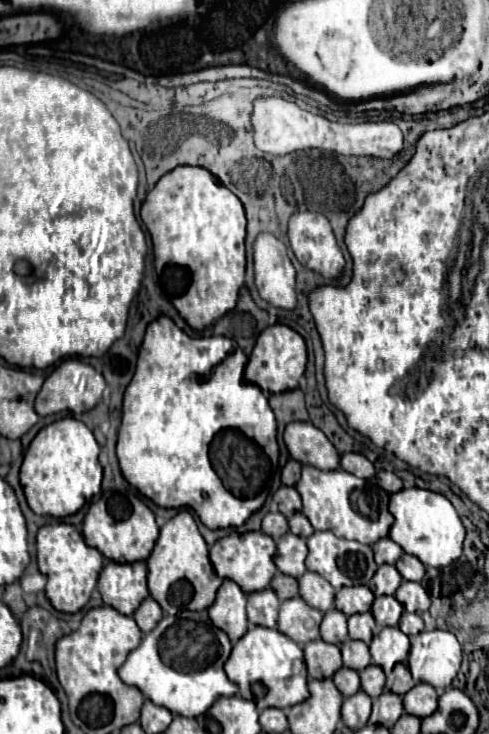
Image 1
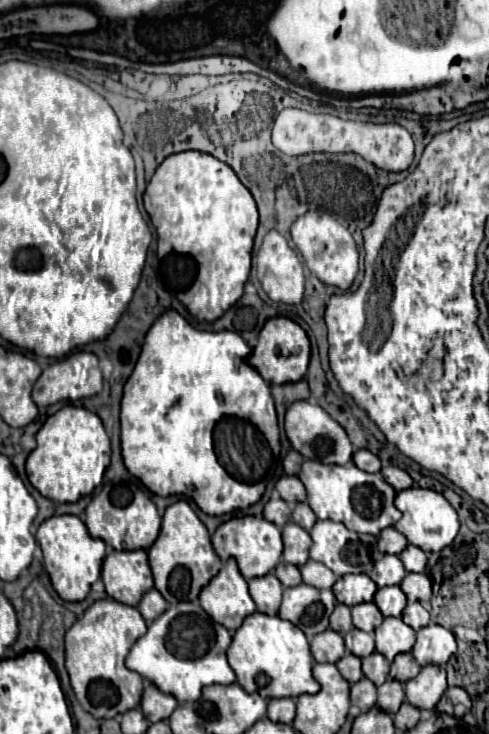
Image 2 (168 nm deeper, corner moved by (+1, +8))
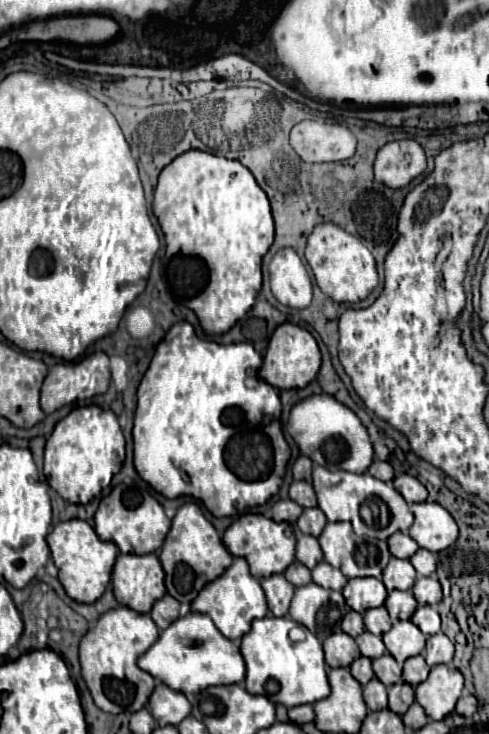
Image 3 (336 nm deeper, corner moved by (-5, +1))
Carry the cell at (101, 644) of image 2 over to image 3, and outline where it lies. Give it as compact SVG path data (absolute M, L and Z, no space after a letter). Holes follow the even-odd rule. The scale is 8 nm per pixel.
M120 606L100 616L94 628L86 632L80 642L80 664L82 678L86 680L94 704L110 714L138 712L146 706L156 680L138 668L138 658L156 642L158 626L150 614L136 614L134 610Z

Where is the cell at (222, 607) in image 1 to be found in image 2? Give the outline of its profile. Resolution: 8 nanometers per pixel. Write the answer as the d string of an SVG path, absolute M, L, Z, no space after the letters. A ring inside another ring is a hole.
M228 559L222 571L202 589L200 605L230 633L234 633L248 615L256 613L256 605L248 593L246 579L242 577L234 559Z

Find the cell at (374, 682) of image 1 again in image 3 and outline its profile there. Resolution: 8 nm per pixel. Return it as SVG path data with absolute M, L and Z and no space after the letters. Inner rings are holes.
M388 652L384 656L372 660L372 668L374 668L376 678L380 682L384 682L386 686L392 686L396 682L402 682L402 666Z

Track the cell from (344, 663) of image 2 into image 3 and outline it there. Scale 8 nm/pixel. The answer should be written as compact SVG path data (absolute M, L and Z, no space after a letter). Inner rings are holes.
M364 656L356 658L356 660L352 662L352 666L350 666L350 672L352 672L352 676L354 676L362 686L366 686L366 684L374 678L372 660L370 660L370 658L364 658Z

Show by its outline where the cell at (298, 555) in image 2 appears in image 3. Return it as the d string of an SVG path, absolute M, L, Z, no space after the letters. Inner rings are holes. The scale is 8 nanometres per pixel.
M300 534L298 544L296 544L296 560L312 570L322 560L322 548L318 544L318 538Z

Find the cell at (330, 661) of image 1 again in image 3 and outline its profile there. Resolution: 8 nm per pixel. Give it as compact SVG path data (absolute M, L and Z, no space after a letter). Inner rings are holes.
M336 632L324 640L324 654L326 654L326 664L332 668L350 666L358 656L358 646L352 636Z

